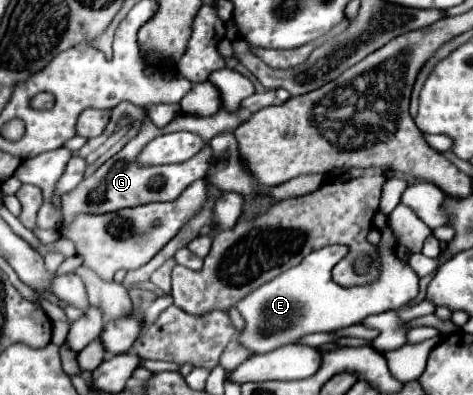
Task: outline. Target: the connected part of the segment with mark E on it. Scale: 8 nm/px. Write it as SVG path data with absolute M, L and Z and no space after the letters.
M387 223L381 229L379 241L379 255L383 259L381 273L373 283L355 287L339 287L331 279L331 269L339 263L339 259L349 253L347 245L329 245L313 251L297 267L287 269L285 273L261 285L237 303L237 309L247 323L243 333L239 335L239 341L253 353L267 353L287 343L293 343L303 335L357 325L369 315L409 305L419 293L419 277L405 261L395 255L395 245L395 233Z

